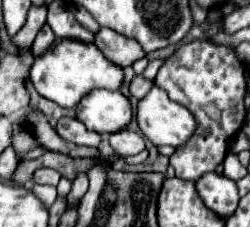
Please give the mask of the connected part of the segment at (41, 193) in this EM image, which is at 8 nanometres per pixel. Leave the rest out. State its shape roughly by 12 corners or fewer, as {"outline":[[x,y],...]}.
{"outline":[[33,186],[33,194],[51,208],[57,190],[53,186]]}

